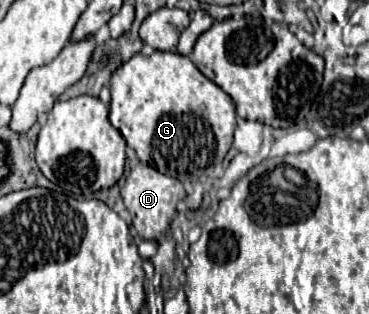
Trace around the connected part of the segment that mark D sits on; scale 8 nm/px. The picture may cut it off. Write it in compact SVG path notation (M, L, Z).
M139 162L135 168L131 168L131 172L125 180L125 186L121 188L121 198L125 202L127 212L131 214L133 228L137 230L137 234L145 240L159 240L159 238L163 238L165 230L169 228L171 218L177 212L175 210L177 202L181 198L185 198L185 190L177 178L165 176L165 174L157 172L155 168Z

